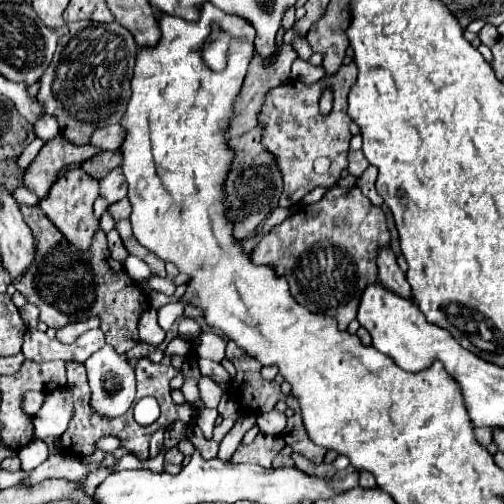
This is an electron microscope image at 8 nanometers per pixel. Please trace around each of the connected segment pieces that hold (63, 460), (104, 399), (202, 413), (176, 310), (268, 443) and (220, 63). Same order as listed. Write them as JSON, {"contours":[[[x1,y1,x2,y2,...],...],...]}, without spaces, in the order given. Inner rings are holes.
{"contours":[[[56,453,56,455,48,455,48,459,34,471,22,471,24,481,28,481,30,485,36,485,44,479,50,477,64,477,70,479,78,485,86,483,86,477,92,473,92,469,100,467,102,463,84,463,78,457,68,457,64,453]],[[104,345,84,365,88,371,88,383,92,389,90,407,100,417,106,417,106,419,114,419,114,417,124,415,128,411,128,407,134,403,134,393,136,393,136,379,134,379,134,369,130,365,130,359,126,355,116,353,114,347]],[[205,407,199,411,196,423,207,439,212,438,213,429,215,427,215,416,216,412,214,412,213,408]],[[172,301,172,303,164,305,164,307,160,307,160,309,158,309,158,325,160,325,164,331,168,331,168,329,172,327,172,323,182,317,184,307,186,307,184,301]],[[258,433,256,439,252,441,252,445,240,445,238,451,234,453,232,461,234,463,256,463,262,467,270,467,272,459,286,447,284,439,280,439,278,435,270,435,270,433]],[[214,31,214,43,204,51,204,61,212,71,222,71,226,67,226,53,228,53,228,35,222,35,218,31]]]}

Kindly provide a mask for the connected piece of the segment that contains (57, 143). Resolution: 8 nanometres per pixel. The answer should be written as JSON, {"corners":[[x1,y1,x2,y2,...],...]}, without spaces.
{"corners":[[58,135,40,149,38,157,26,169,24,187,28,187,32,193,38,195,38,199,42,199,56,181,60,169,72,163,82,163,92,155,96,155,98,151,100,149,96,149,94,145,84,145,84,147,70,145,66,137]]}

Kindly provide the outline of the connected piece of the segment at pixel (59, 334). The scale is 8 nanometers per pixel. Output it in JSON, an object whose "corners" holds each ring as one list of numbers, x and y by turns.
{"corners":[[88,319,88,321,78,321,78,323,72,323,72,325,64,325,62,329,56,331,56,339,62,341,62,343,72,343,78,335,82,335,84,331,94,329,94,327,98,327,96,319]]}

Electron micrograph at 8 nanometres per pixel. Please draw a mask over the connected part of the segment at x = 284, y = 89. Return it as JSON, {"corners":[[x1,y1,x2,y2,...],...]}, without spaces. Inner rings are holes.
{"corners":[[344,65,334,77,320,79,318,83,306,87,300,81,288,81,286,85,280,85,276,89,270,89,266,95,266,101,262,105,262,113,258,115,258,121,264,127,262,143,268,151,276,155,276,161,282,169,284,177,284,191,280,197,282,207,290,207,298,203,306,193,310,193,316,187,334,187,340,179,342,169,348,167,348,149,350,149,350,117,346,113,346,97,350,87,356,81,356,65],[324,87,332,87,334,91,334,107,330,115,320,115,318,111,318,99],[318,157,328,157,330,167,326,173,316,173,314,171,314,161]]}

